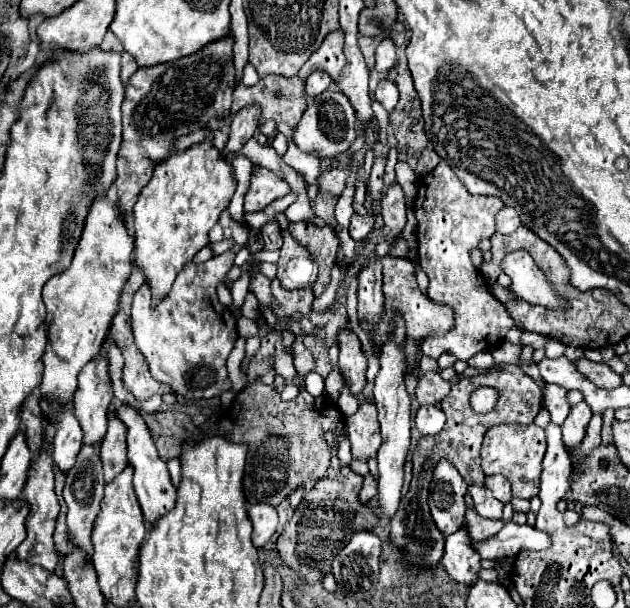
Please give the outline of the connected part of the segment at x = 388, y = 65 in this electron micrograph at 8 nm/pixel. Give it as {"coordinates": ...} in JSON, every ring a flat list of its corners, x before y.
{"coordinates":[[384,40,376,48,376,70,378,70,378,74,386,76,396,66,396,62,398,62,398,58,396,58,396,46,392,44,392,40]]}

